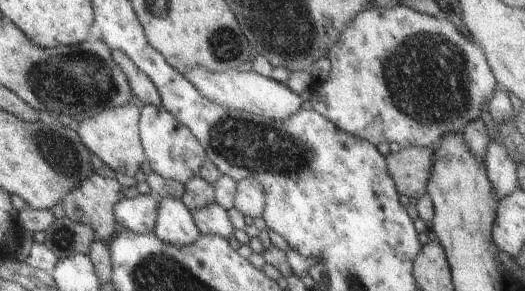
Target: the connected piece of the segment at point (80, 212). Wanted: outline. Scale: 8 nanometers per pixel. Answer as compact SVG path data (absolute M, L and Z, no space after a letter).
M96 173L88 176L86 180L82 180L74 190L70 190L64 198L62 198L62 208L64 208L65 215L74 222L83 222L92 226L94 229L94 236L96 241L108 242L114 234L118 233L120 227L116 218L114 218L114 206L126 198L123 187L114 178L104 178Z

